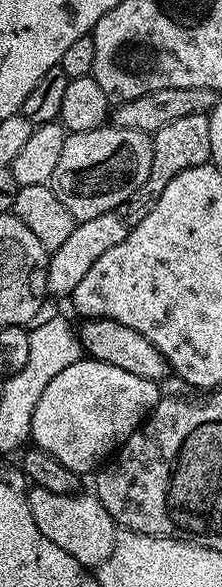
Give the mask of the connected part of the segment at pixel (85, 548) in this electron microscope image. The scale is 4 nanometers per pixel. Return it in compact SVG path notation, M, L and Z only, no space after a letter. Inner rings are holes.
M34 487L29 490L32 519L36 519L36 527L47 539L52 539L60 551L68 551L76 563L87 569L97 570L105 563L108 555L112 555L114 544L118 538L112 515L104 511L100 499L93 492L53 493Z

